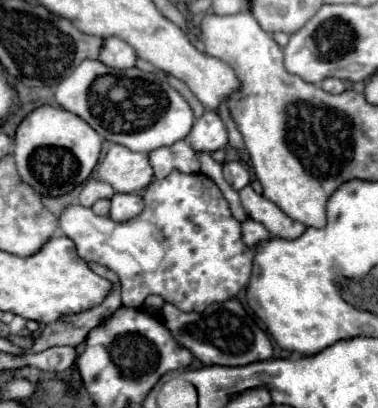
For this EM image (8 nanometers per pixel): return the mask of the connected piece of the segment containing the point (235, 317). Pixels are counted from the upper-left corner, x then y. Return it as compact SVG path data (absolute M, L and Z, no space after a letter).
M230 299L222 305L210 305L202 313L182 313L178 307L172 307L172 303L166 303L162 307L162 321L168 325L172 335L180 345L192 351L196 359L200 359L204 365L248 365L254 361L264 361L273 355L272 343L268 335L256 325L256 319L244 311L244 307Z

